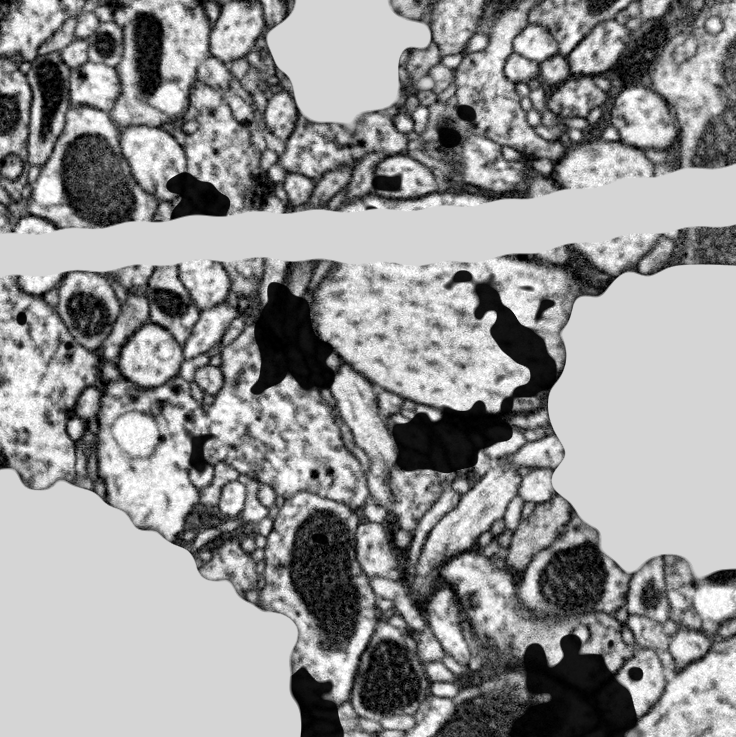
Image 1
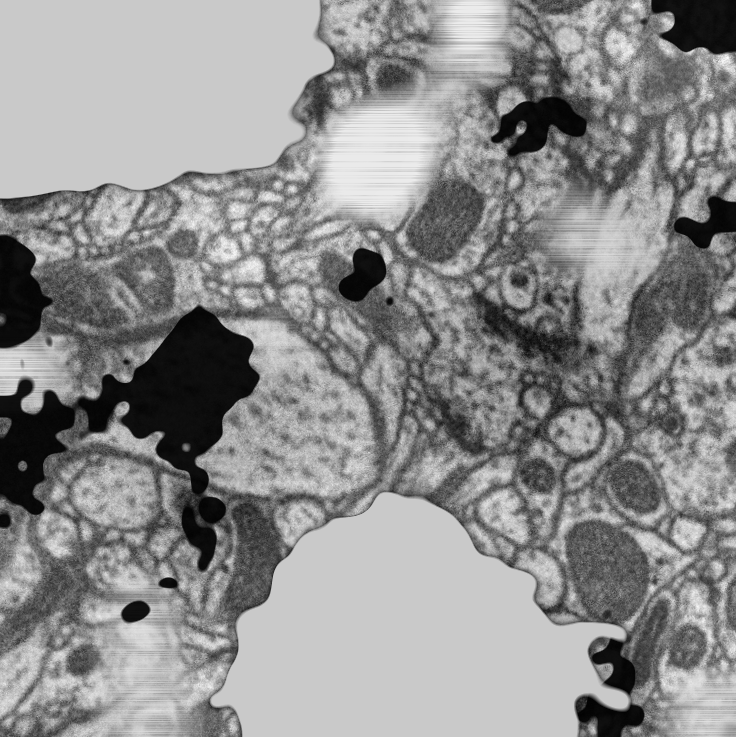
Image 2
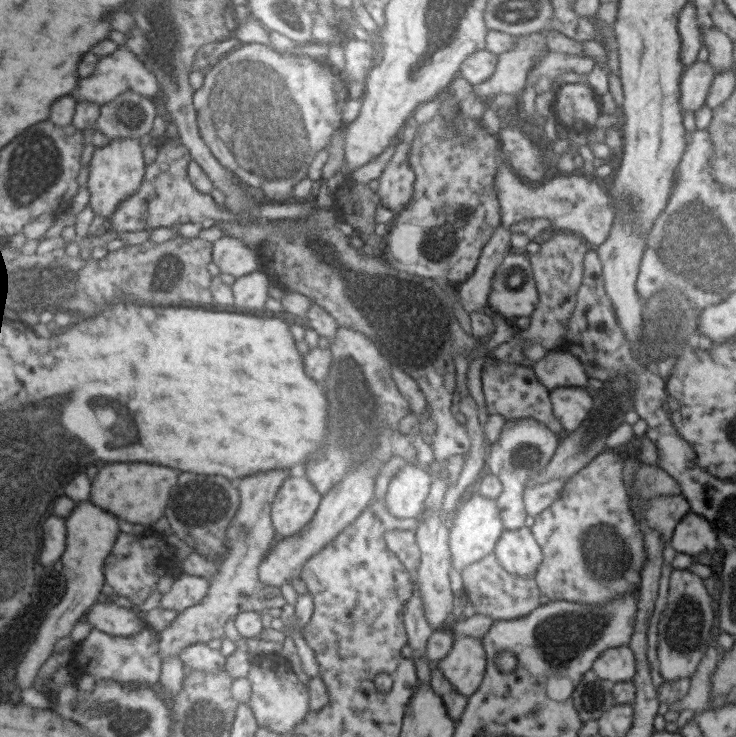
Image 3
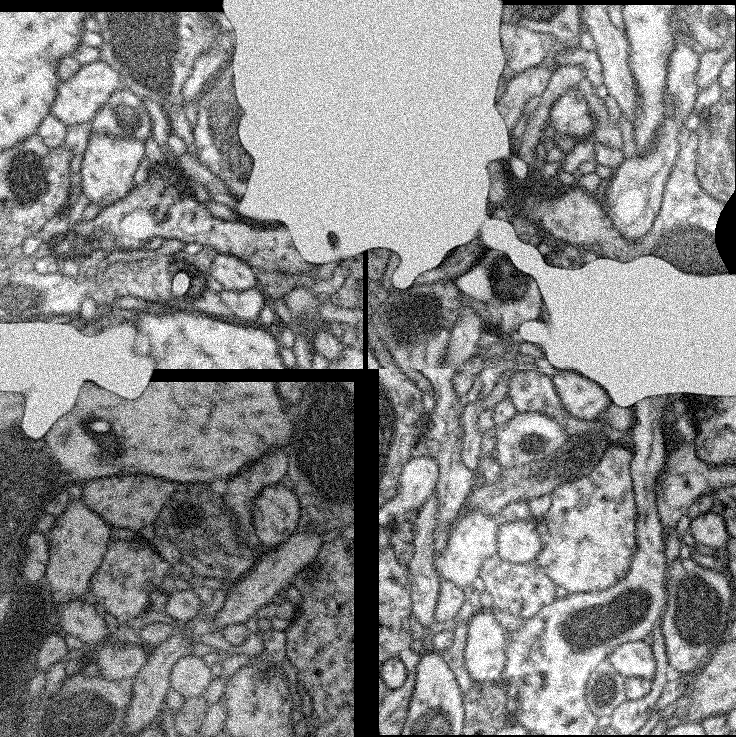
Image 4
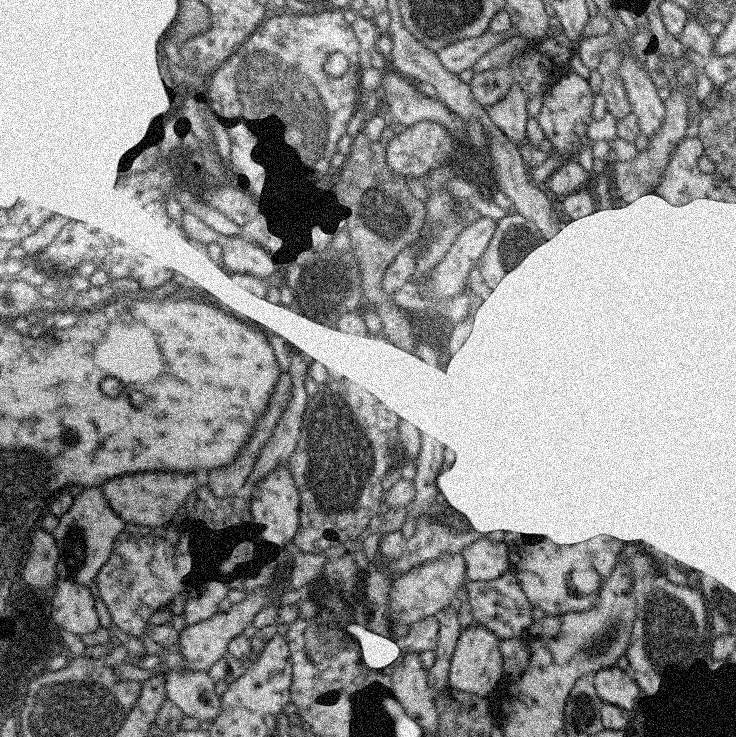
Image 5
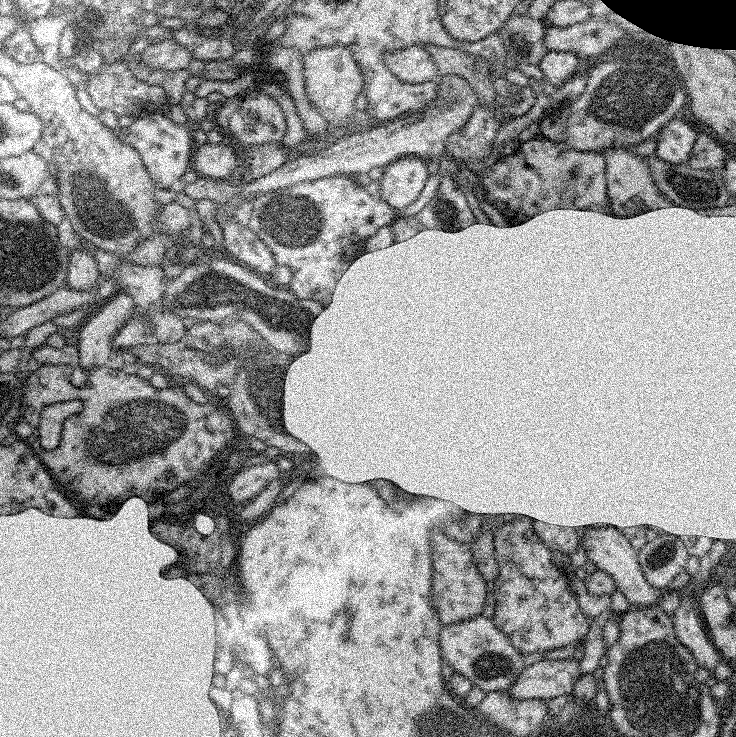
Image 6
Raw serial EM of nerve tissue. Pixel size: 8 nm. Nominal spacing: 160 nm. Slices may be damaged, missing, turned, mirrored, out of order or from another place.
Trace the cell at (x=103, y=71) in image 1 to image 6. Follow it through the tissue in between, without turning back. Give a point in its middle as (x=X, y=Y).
(x=676, y=141)

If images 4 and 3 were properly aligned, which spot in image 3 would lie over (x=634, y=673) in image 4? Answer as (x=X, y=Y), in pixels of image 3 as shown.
(x=623, y=676)

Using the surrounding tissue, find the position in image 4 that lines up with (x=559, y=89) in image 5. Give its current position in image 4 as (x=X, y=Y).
(x=551, y=106)

